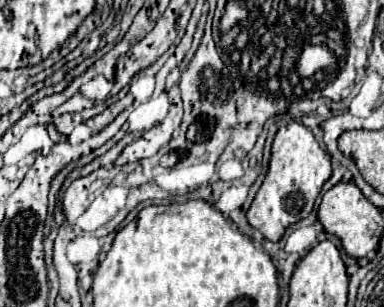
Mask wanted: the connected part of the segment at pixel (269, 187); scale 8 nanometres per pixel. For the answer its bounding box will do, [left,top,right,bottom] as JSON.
[247,123,331,241]

